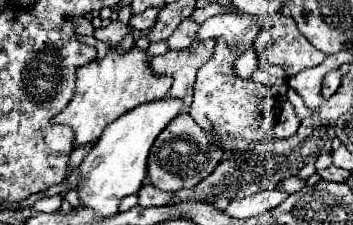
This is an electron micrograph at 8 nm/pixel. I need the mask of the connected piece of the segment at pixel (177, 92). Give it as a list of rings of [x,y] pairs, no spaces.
[[[214,39],[194,41],[194,45],[190,45],[190,49],[180,49],[180,51],[170,49],[168,53],[152,57],[152,61],[150,61],[154,73],[172,75],[174,83],[172,83],[168,95],[184,101],[182,113],[188,111],[188,107],[190,107],[196,73],[212,57],[214,45],[216,45]]]

